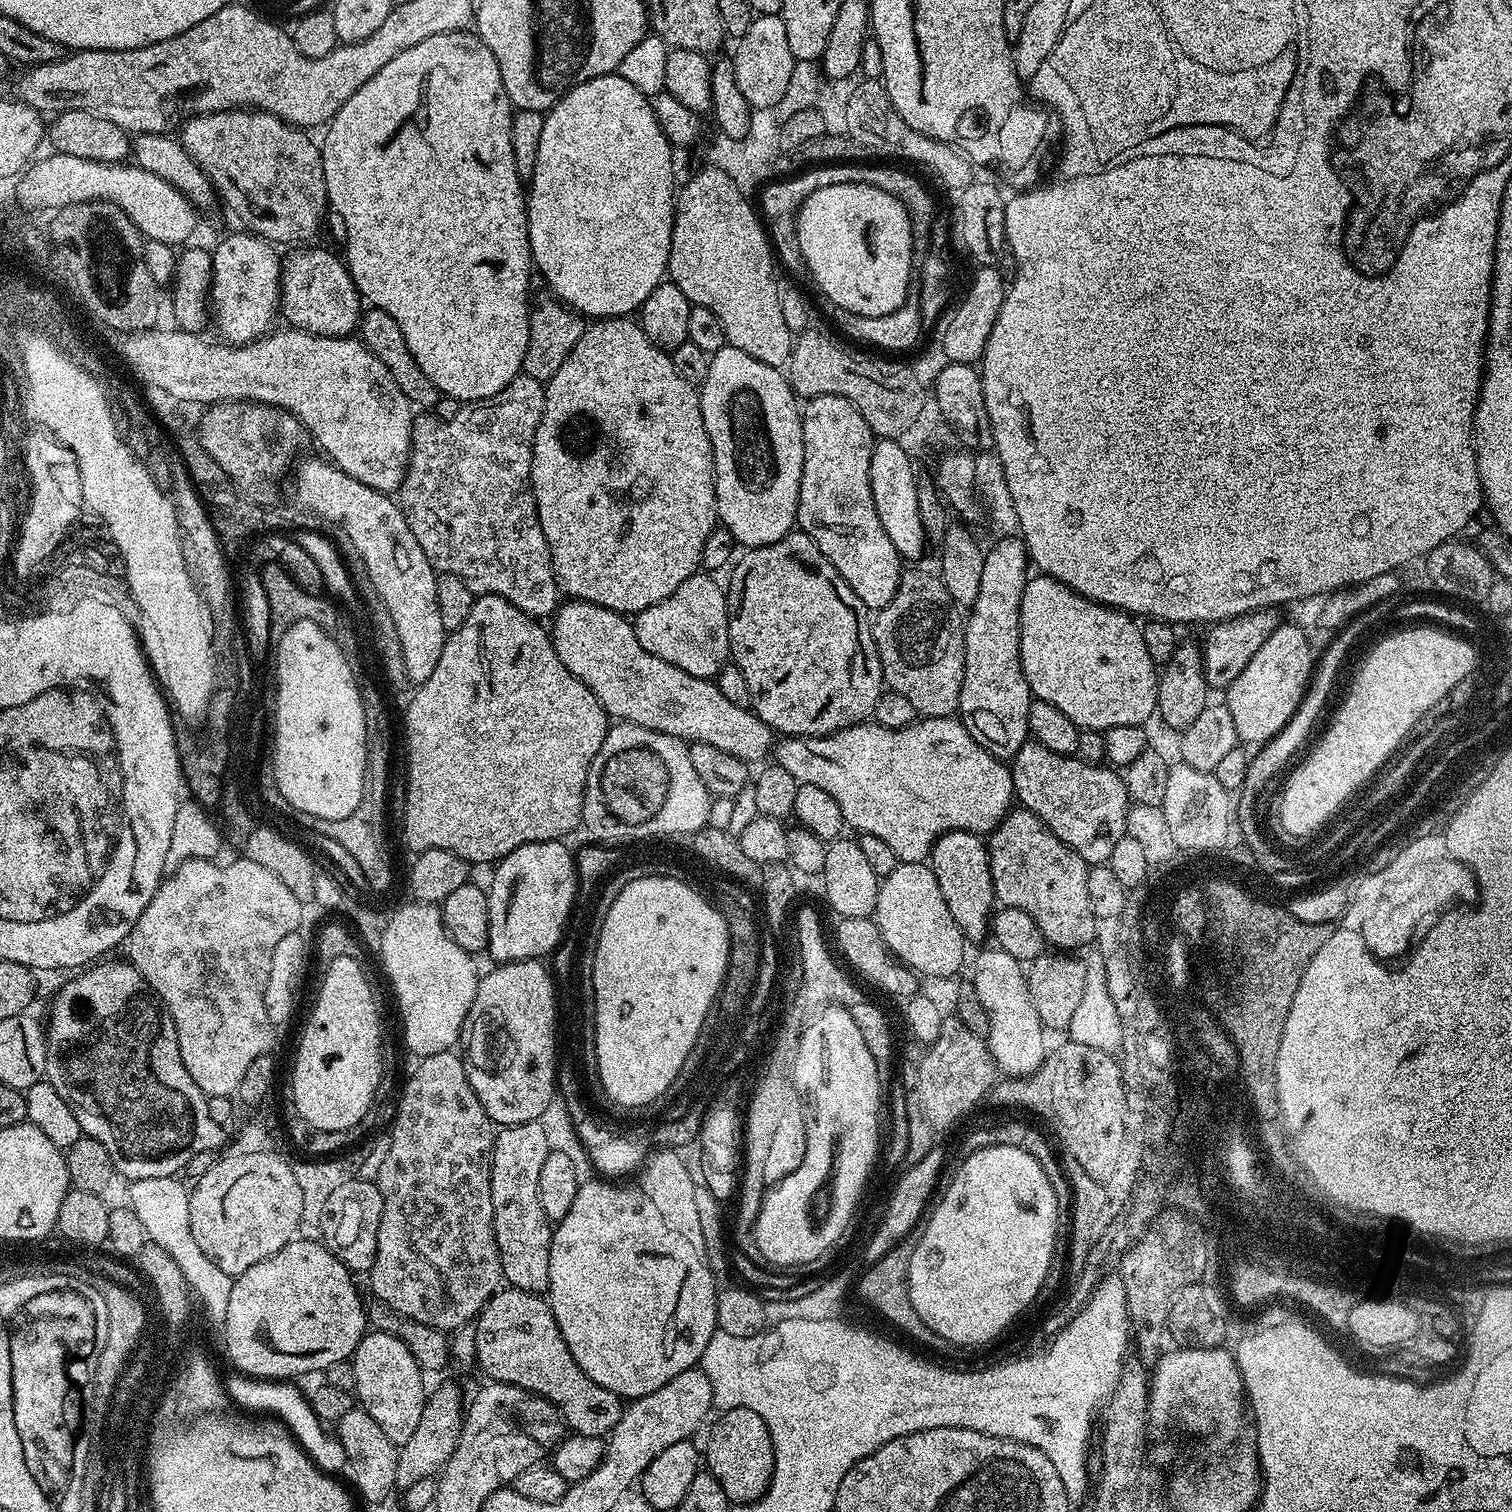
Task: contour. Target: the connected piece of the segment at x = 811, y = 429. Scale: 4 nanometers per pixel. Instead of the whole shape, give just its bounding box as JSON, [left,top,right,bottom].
[796,394,902,610]

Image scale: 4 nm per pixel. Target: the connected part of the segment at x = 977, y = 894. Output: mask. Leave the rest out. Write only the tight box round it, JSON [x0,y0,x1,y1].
[930,832,996,937]

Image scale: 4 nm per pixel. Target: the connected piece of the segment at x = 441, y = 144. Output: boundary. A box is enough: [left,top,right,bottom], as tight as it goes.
[320,30,534,402]

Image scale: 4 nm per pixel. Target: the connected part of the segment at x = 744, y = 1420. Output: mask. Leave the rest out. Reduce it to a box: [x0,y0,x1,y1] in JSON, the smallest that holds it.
[706,1408,774,1505]

